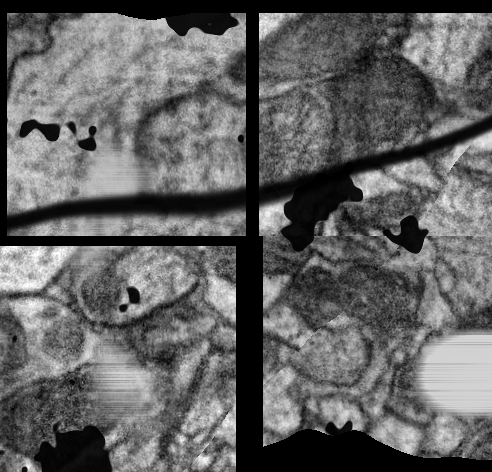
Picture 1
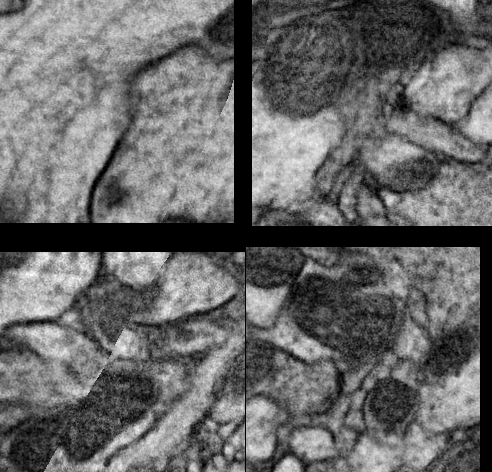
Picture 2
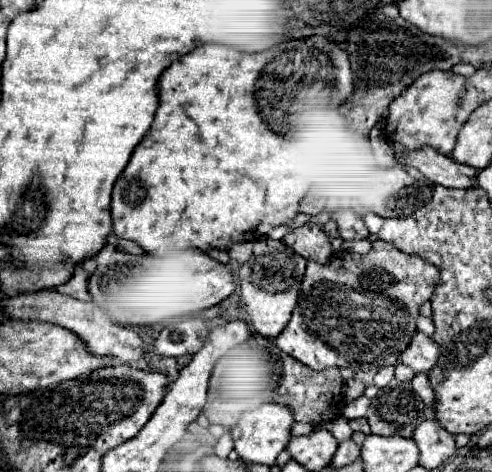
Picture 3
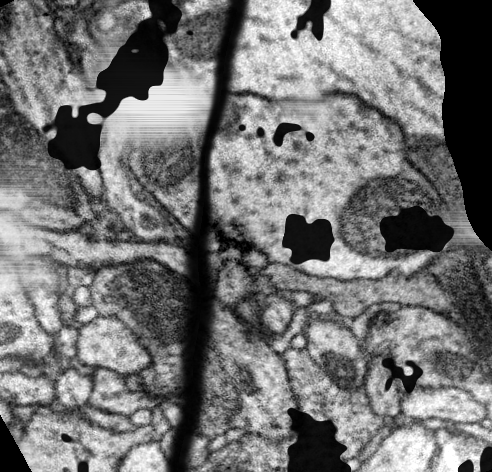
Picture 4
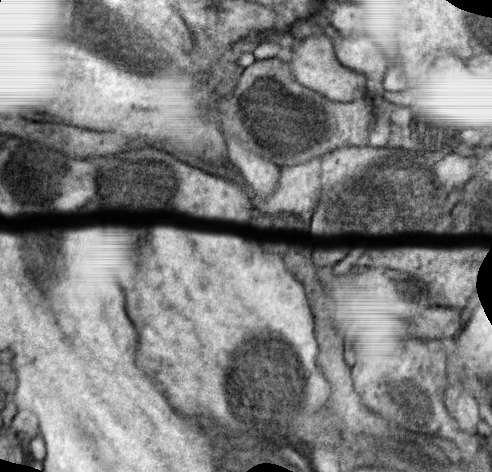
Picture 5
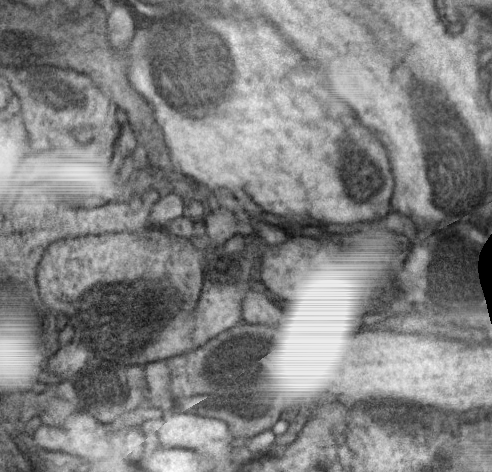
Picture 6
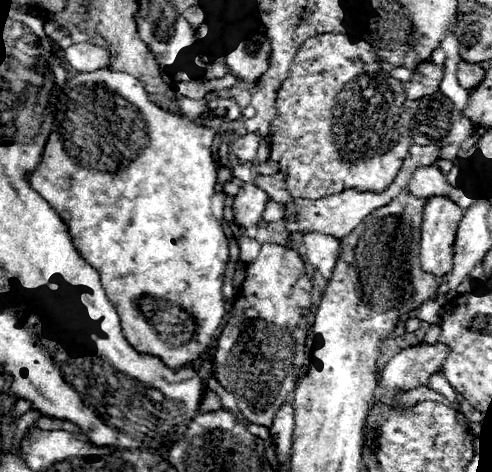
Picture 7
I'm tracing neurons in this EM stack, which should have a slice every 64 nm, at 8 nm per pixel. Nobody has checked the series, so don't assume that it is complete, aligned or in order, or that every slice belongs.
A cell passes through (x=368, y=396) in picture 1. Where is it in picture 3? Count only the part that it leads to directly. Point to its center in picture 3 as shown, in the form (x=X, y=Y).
(x=348, y=452)

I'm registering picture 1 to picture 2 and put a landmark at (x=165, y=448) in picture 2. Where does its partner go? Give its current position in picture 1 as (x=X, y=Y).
(x=134, y=461)

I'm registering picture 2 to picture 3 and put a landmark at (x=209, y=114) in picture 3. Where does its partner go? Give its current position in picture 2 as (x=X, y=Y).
(x=188, y=116)

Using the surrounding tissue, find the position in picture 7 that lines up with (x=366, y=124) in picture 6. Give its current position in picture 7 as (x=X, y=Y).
(x=121, y=318)

